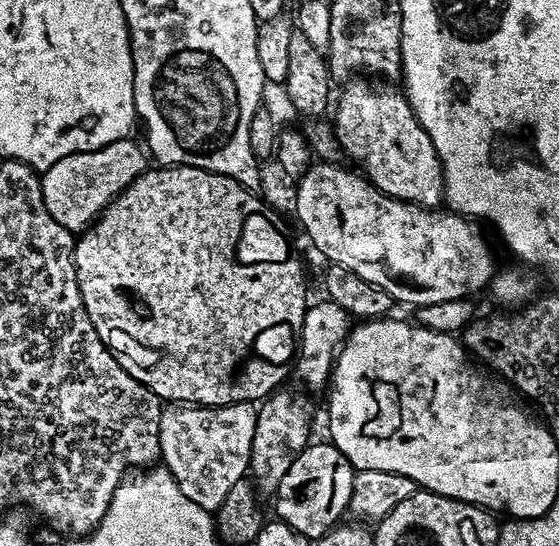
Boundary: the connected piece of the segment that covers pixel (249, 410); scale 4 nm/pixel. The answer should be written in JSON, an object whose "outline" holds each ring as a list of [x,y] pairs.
{"outline":[[[168,402],[160,409],[160,460],[178,482],[178,490],[198,502],[202,510],[215,513],[230,494],[234,482],[249,475],[250,446],[254,442],[257,405],[222,404],[193,406]]]}

